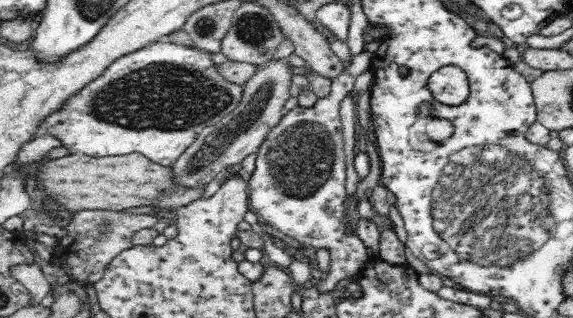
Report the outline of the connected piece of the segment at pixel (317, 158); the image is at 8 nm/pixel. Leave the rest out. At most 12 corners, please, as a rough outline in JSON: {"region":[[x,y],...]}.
{"region":[[370,51],[295,106],[259,145],[248,177],[261,223],[333,262],[334,294],[362,243],[344,235],[339,108]]}

